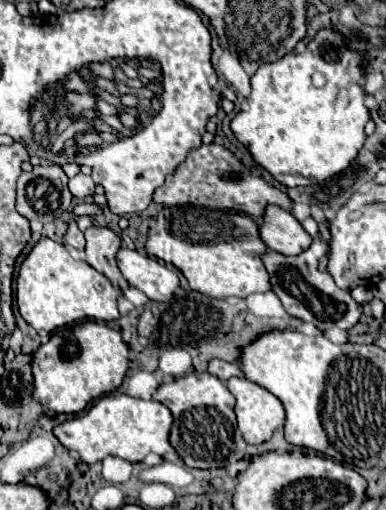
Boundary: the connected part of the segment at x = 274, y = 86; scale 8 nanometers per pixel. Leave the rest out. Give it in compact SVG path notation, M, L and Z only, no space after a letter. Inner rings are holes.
M323 29L309 41L305 53L285 55L277 63L261 65L251 77L251 95L247 97L247 111L237 113L231 119L231 131L239 143L251 153L253 161L269 171L275 181L285 187L321 183L341 173L357 157L357 151L365 143L363 127L369 121L369 109L365 107L367 93L357 83L365 75L359 67L363 63L357 51L343 45L343 39L333 29Z

